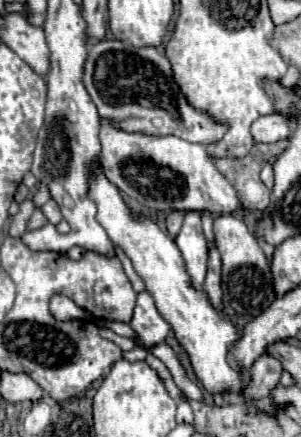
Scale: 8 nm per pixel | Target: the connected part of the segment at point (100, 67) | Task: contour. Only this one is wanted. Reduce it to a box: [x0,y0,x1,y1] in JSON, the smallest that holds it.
[84,40,226,144]

